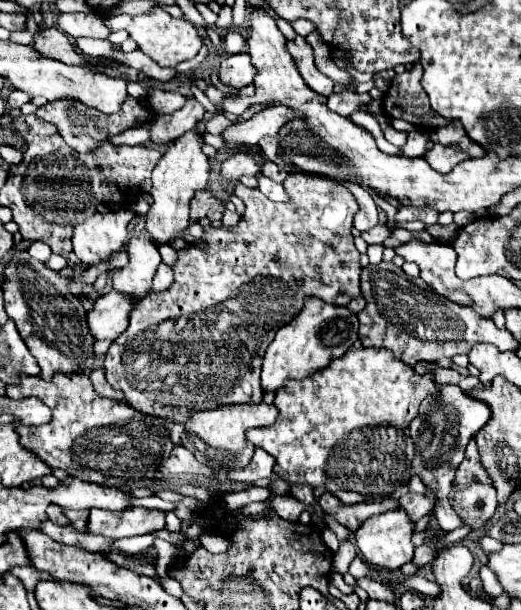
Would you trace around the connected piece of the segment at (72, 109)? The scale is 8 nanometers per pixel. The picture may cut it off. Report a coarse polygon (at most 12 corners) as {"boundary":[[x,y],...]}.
{"boundary":[[131,95],[115,115],[83,103],[55,101],[37,109],[77,153],[109,135],[153,119]]}

